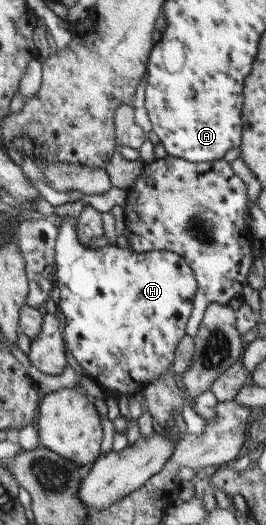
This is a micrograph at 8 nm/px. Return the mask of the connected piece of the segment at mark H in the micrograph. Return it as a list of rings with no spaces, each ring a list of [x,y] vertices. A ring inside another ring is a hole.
[[[62,218],[54,249],[56,279],[60,288],[59,306],[65,315],[64,341],[72,357],[109,396],[125,393],[129,397],[141,395],[146,381],[158,379],[171,369],[174,353],[186,335],[186,323],[193,310],[197,279],[184,259],[170,251],[138,253],[131,247],[122,249],[107,244],[89,248],[77,237],[76,219]]]

